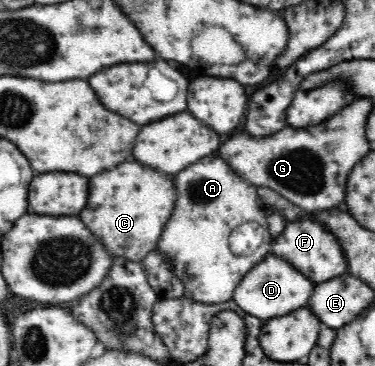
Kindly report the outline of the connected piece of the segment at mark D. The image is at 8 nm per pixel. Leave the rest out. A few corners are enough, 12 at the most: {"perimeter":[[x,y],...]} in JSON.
{"perimeter":[[270,251],[232,299],[263,321],[307,305],[315,283]]}

